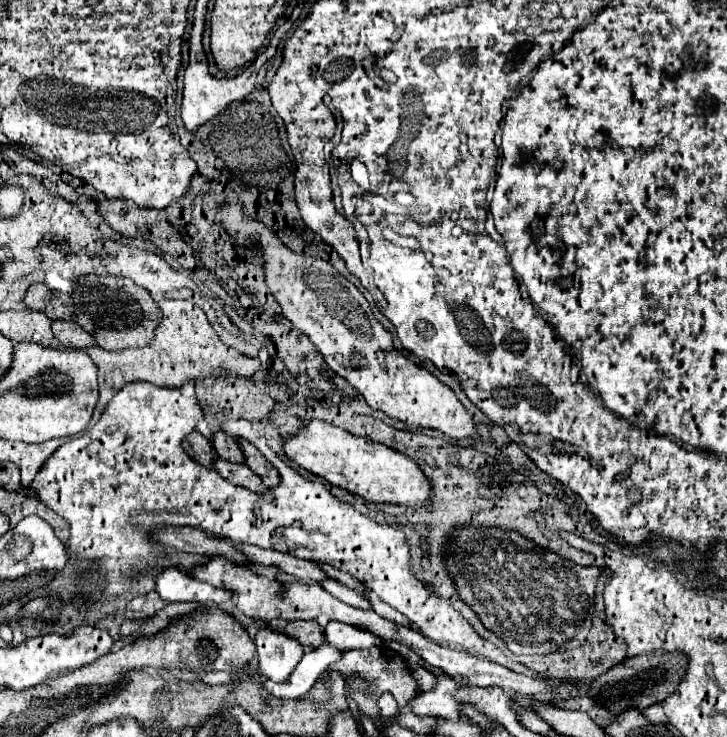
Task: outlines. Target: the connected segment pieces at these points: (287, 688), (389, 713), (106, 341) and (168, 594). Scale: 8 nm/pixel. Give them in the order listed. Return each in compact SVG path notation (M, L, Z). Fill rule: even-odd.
M324 644L318 650L310 650L302 656L300 664L294 668L292 678L284 684L276 684L272 680L264 680L264 688L276 698L302 698L318 680L318 676L336 660L340 660L342 650Z
M384 692L380 696L380 714L384 714L384 720L392 720L396 718L396 712L400 712L396 700L392 700L392 694Z
M80 276L80 280L74 280L72 284L74 320L94 336L100 348L126 350L150 344L154 330L162 320L162 312L144 288L120 276Z
M168 566L156 574L156 592L164 602L200 602L232 612L232 594L184 574L180 566Z

